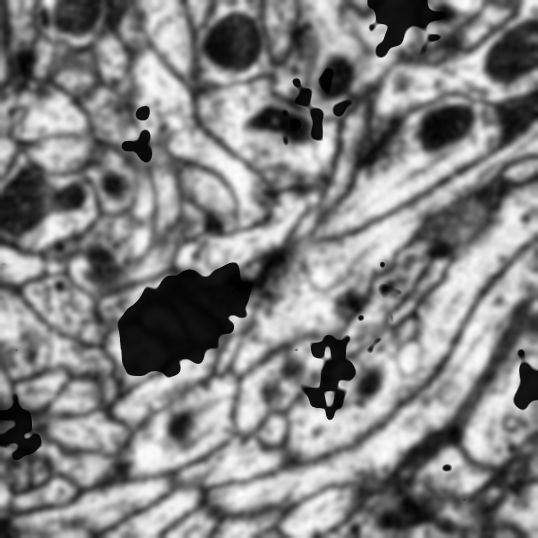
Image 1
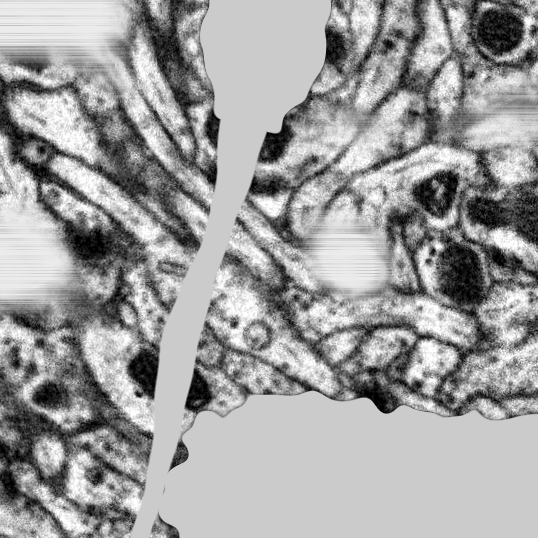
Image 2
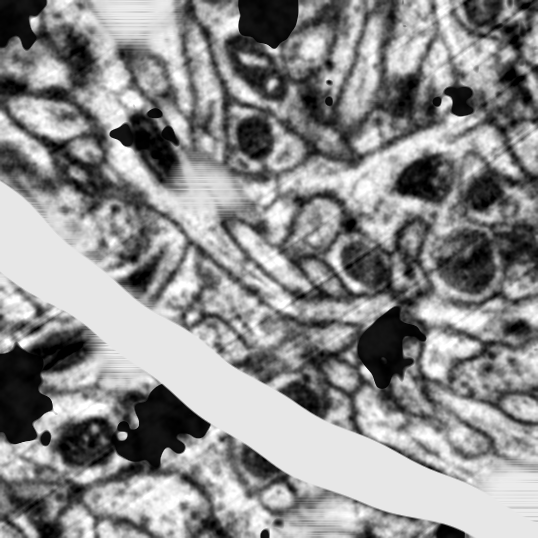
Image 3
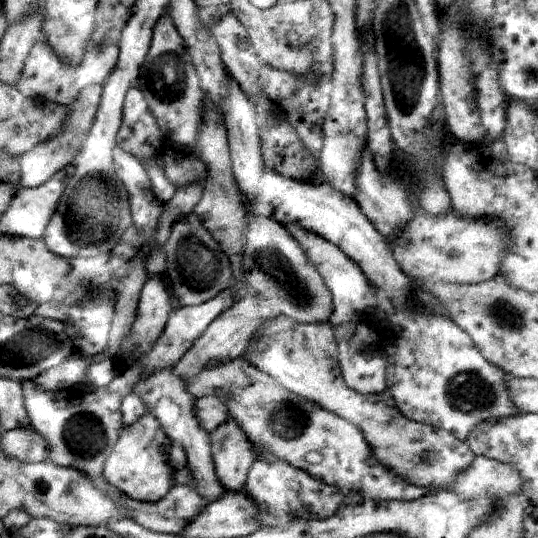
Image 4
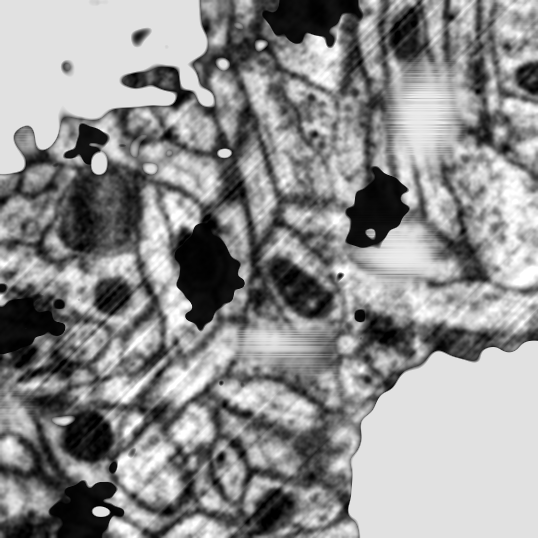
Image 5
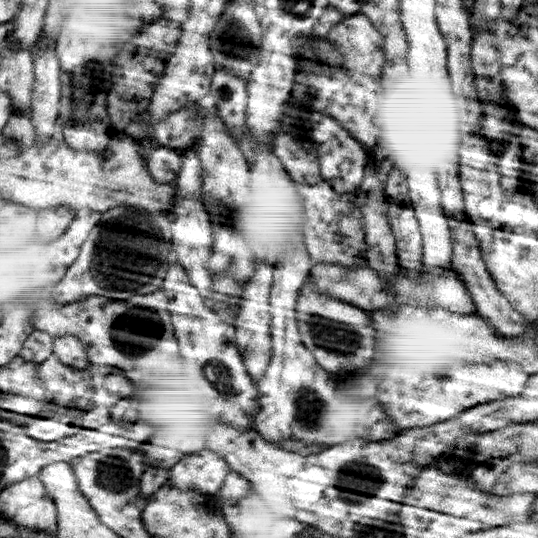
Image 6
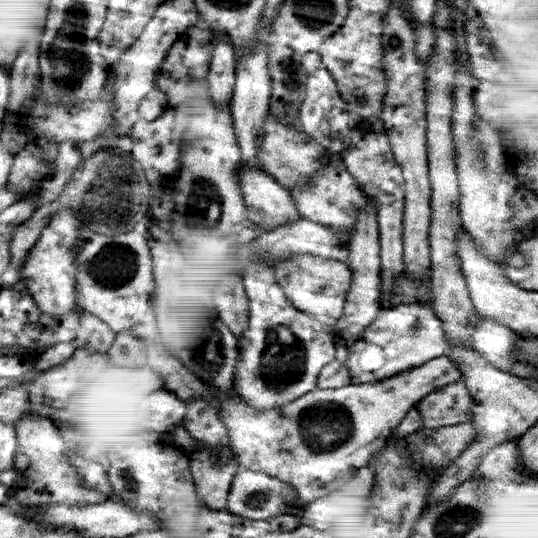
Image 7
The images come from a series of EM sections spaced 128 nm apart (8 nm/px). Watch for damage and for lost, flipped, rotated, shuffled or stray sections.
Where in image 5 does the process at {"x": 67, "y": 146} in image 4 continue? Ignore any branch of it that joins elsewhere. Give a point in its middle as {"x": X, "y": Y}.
{"x": 38, "y": 176}

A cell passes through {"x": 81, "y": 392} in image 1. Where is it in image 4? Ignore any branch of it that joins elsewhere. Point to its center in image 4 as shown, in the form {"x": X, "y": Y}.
{"x": 28, "y": 446}

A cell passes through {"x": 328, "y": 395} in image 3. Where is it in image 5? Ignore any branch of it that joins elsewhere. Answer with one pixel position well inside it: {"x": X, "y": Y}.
{"x": 230, "y": 469}

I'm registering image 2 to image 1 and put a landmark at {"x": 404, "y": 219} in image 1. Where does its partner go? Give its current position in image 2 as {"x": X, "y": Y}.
{"x": 134, "y": 210}

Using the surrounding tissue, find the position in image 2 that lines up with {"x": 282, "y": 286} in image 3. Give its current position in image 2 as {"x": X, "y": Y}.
{"x": 271, "y": 296}

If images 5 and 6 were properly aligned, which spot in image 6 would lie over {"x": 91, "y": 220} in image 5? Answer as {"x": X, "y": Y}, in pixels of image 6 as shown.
{"x": 111, "y": 257}

